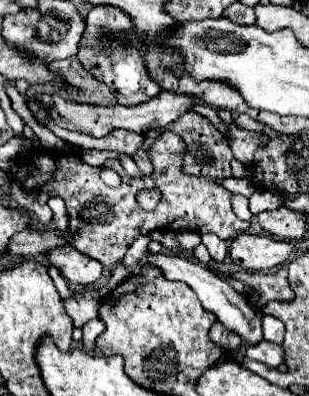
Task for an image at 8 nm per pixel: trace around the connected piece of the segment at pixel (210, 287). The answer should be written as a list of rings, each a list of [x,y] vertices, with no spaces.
[[[147,251],[147,253],[143,255],[141,263],[137,263],[135,267],[115,267],[113,273],[111,273],[111,277],[109,277],[109,281],[101,287],[99,299],[105,299],[119,283],[123,283],[123,281],[125,281],[127,277],[131,277],[131,275],[141,273],[147,265],[159,269],[159,271],[163,273],[163,277],[167,277],[167,279],[171,279],[171,281],[183,281],[183,283],[187,283],[187,285],[197,293],[201,305],[203,305],[207,311],[215,313],[215,315],[217,315],[217,321],[223,323],[225,329],[237,333],[247,345],[257,345],[257,343],[263,339],[263,333],[261,333],[261,313],[257,313],[257,311],[247,303],[247,299],[245,299],[239,291],[235,291],[227,281],[223,281],[221,277],[217,277],[215,273],[211,273],[209,269],[205,269],[205,265],[199,265],[197,261],[193,261],[193,259],[189,259],[189,257],[183,257],[183,255],[173,255],[173,253],[167,255],[167,253],[151,253],[151,251]]]

